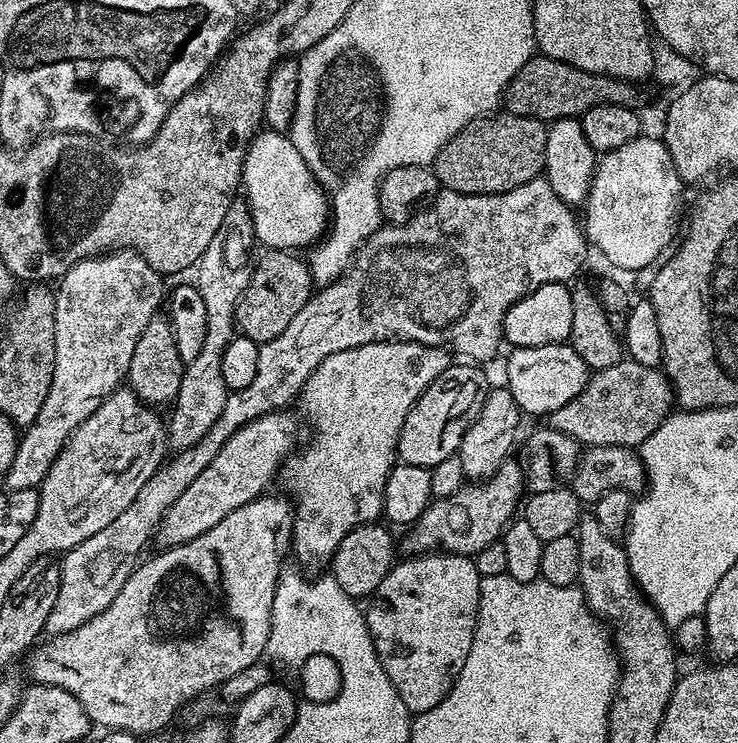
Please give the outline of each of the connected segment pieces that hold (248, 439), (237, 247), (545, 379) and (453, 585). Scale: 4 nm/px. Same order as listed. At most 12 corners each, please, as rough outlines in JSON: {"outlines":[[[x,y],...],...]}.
{"outlines":[[[291,411],[235,432],[182,490],[157,549],[265,495],[296,444]],[[234,202],[194,268],[206,305],[202,354],[185,364],[166,420],[193,448],[229,391],[222,353],[252,277],[252,216]],[[567,342],[512,348],[506,387],[548,418],[590,375]],[[439,551],[370,597],[376,653],[409,713],[434,710],[470,654],[480,575]]]}

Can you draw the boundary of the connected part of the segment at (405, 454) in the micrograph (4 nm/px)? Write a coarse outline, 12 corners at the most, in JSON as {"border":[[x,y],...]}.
{"border":[[449,363],[400,431],[396,455],[431,470],[459,453],[485,391]]}

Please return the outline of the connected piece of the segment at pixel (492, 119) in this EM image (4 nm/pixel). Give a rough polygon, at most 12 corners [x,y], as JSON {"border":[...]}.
{"border":[[480,116],[435,156],[445,190],[505,193],[544,169],[547,125]]}

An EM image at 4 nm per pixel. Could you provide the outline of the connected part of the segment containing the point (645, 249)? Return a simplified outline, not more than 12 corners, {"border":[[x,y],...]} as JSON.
{"border":[[663,139],[607,153],[586,236],[614,267],[677,239],[682,181]]}

